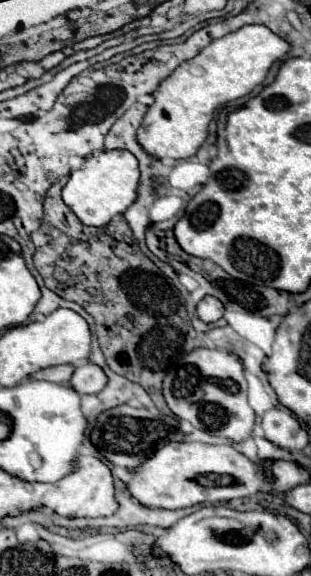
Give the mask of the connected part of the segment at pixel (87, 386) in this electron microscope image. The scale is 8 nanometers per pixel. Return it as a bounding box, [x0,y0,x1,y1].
[69,364,107,394]

